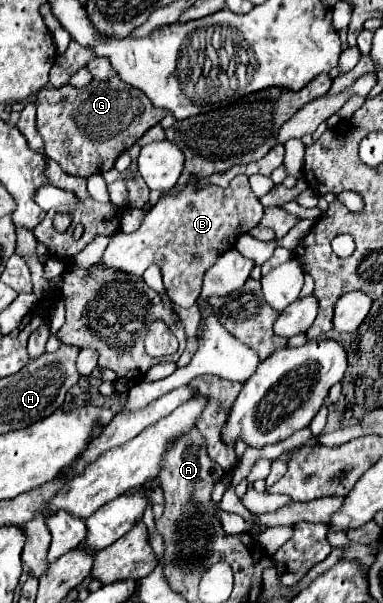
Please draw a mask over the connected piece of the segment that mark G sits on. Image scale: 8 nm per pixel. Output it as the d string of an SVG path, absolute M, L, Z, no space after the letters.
M119 77L91 81L83 89L71 85L59 89L41 89L35 99L37 131L45 141L47 155L69 175L91 177L109 171L117 157L137 143L147 129L157 125L167 111L153 107L147 95L125 85Z

